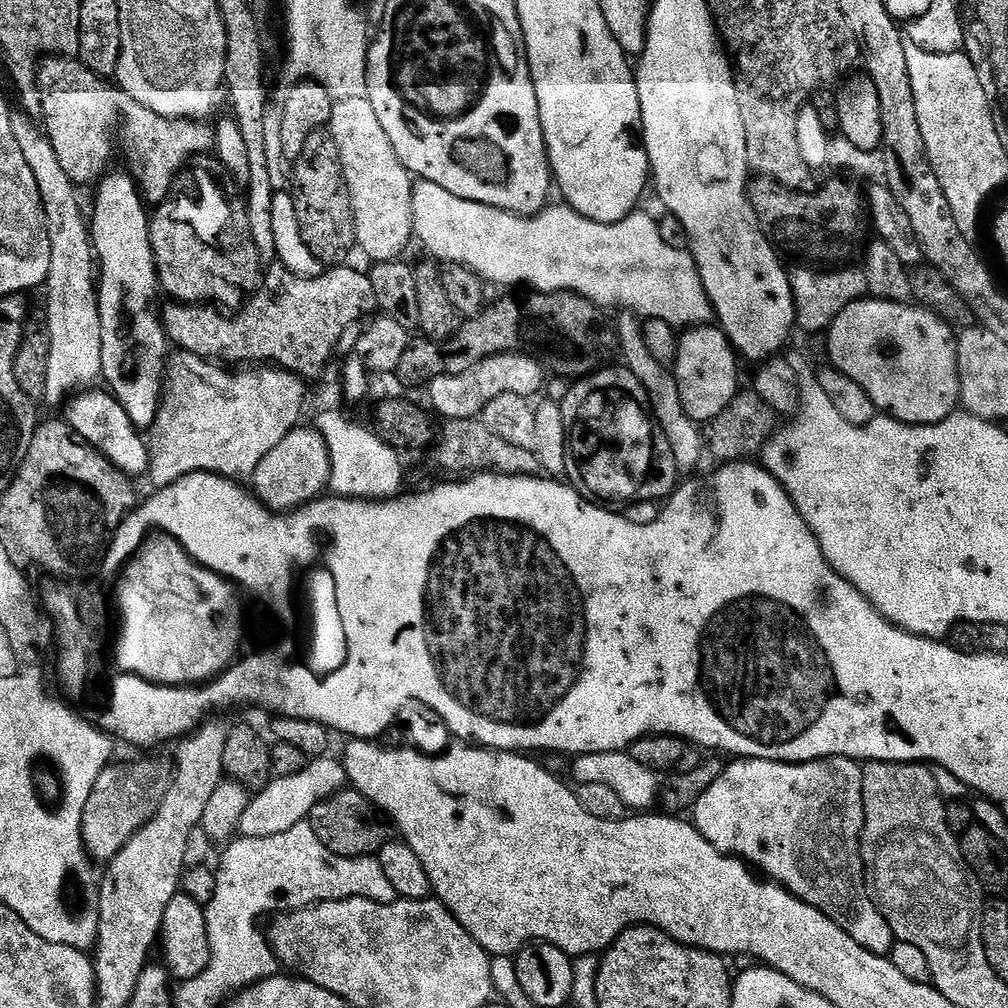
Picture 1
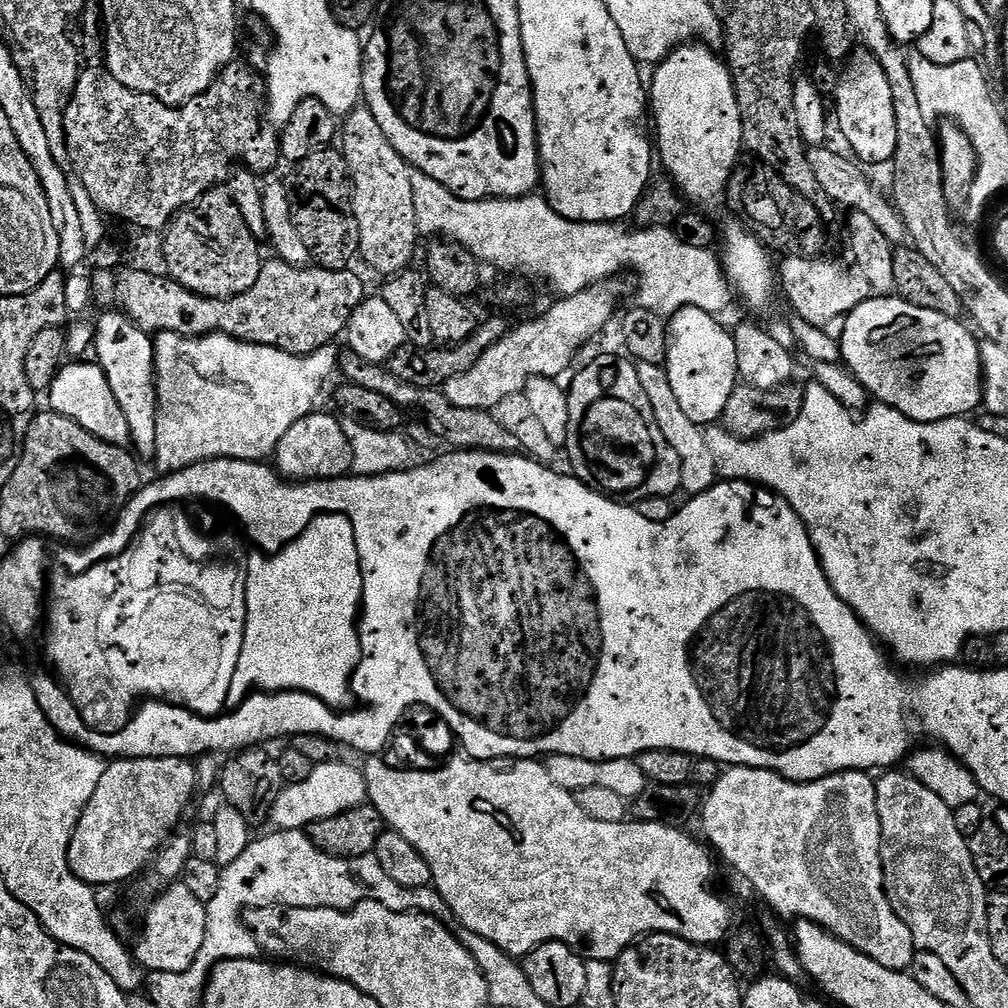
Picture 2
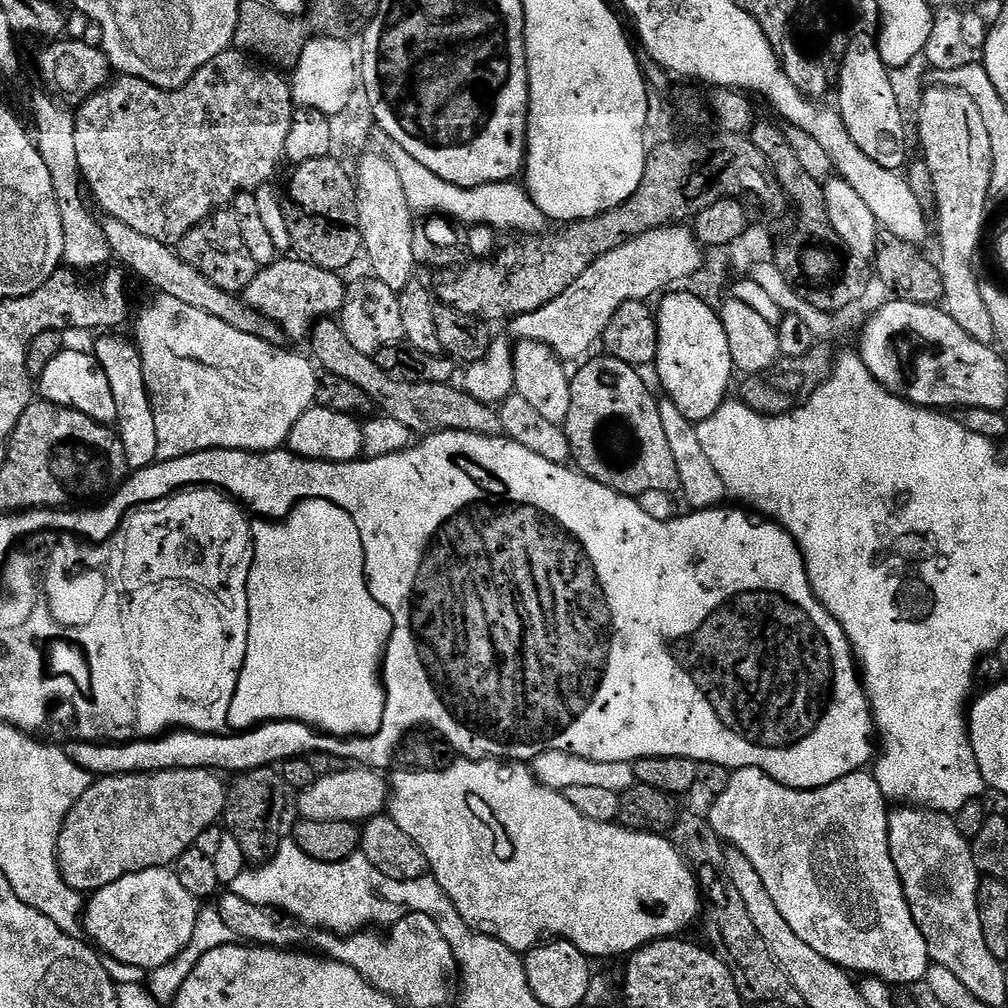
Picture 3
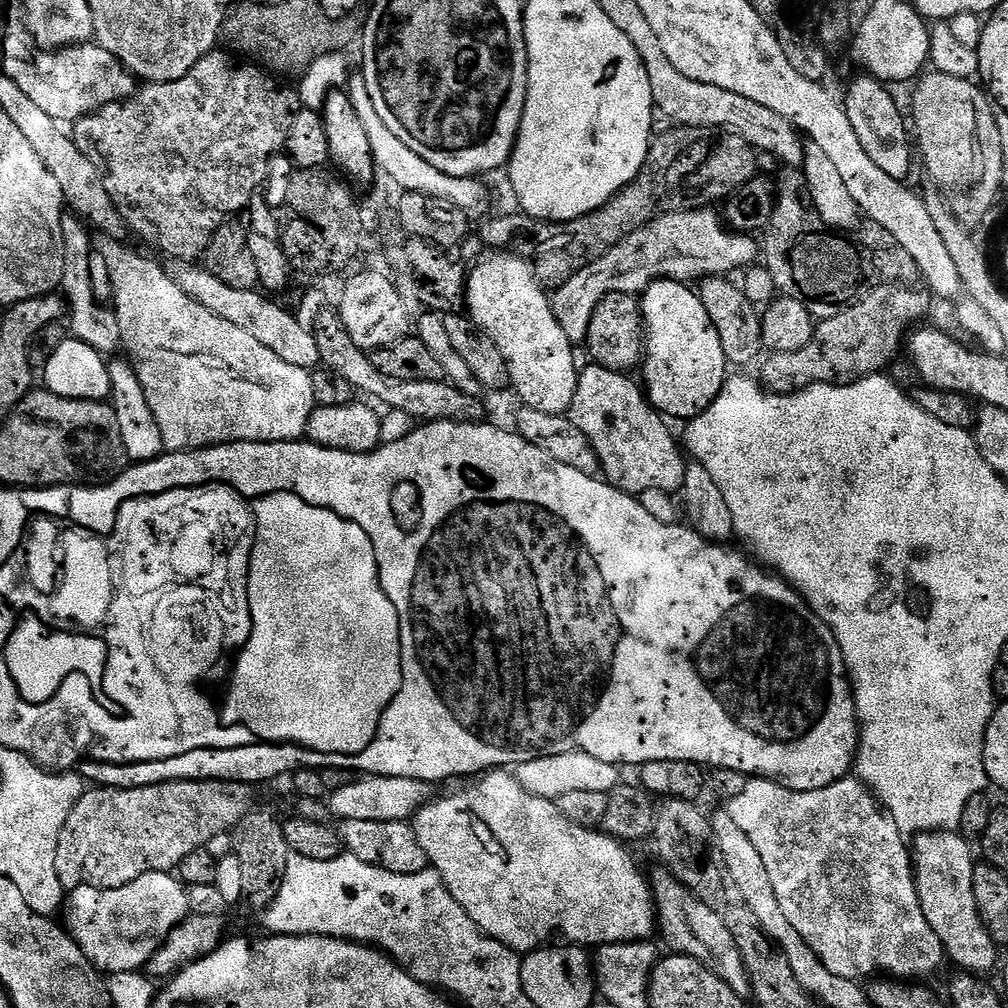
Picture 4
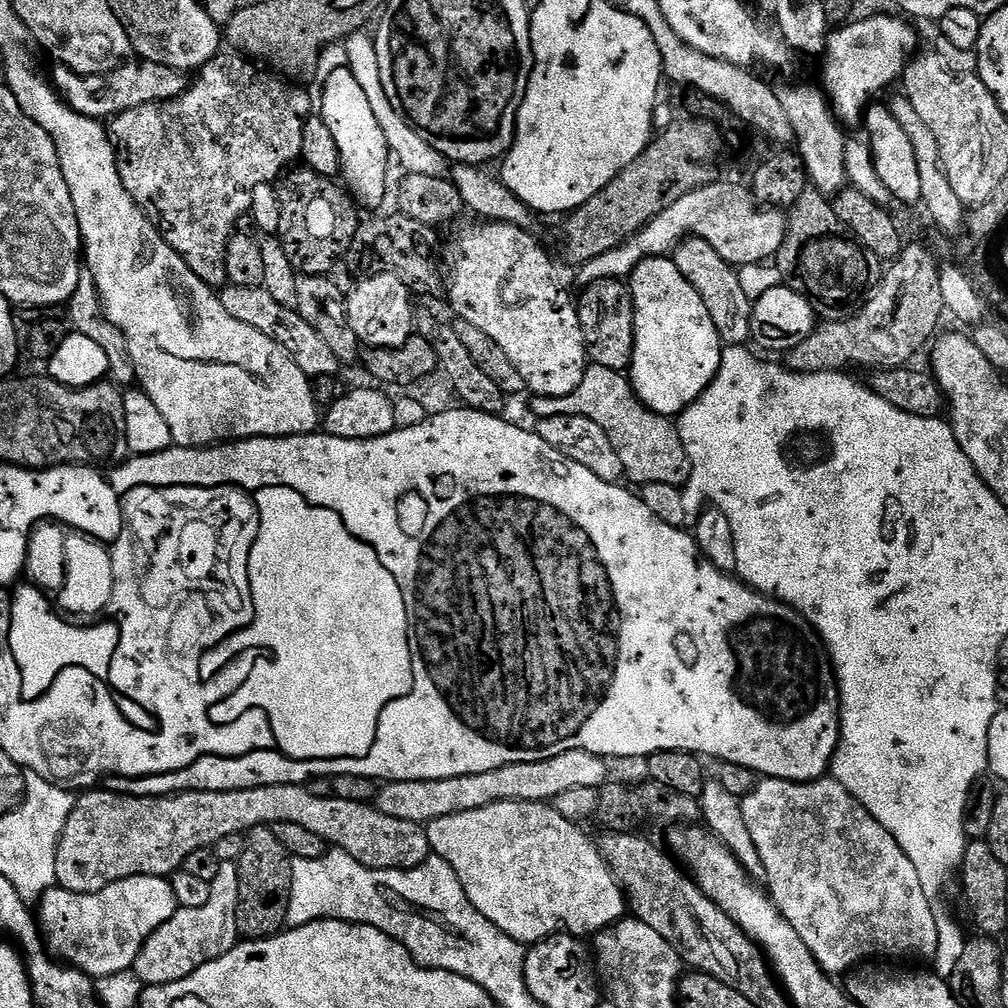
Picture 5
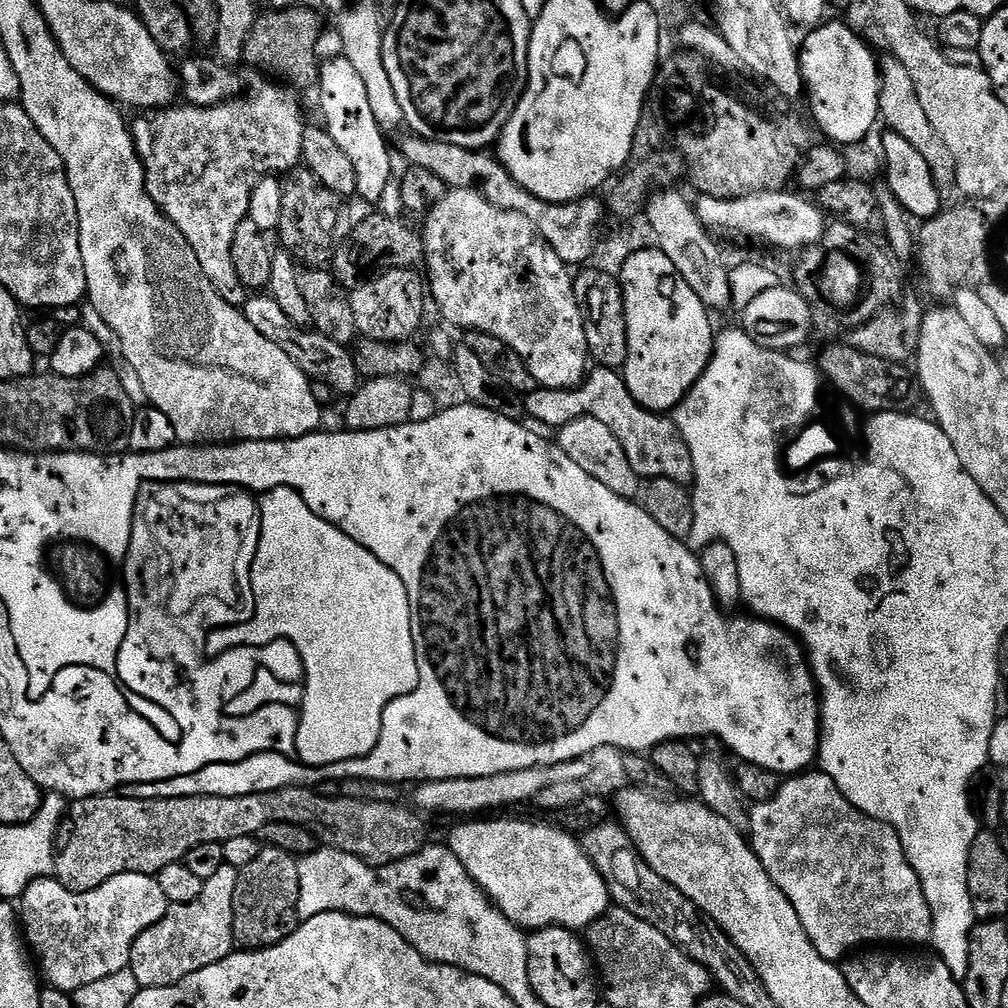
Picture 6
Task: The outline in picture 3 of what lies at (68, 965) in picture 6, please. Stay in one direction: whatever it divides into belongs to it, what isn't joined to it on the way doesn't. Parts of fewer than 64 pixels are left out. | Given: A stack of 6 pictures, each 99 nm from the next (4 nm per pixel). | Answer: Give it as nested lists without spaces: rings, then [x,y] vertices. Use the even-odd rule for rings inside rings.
[[[151,868],[126,874],[118,878],[118,882],[91,893],[83,909],[82,928],[85,933],[88,931],[87,939],[101,953],[104,951],[106,955],[113,956],[120,964],[151,970],[170,963],[187,946],[190,938],[194,938],[194,926],[199,920],[201,909],[198,901],[182,887],[182,882],[178,882],[175,871],[168,868]]]

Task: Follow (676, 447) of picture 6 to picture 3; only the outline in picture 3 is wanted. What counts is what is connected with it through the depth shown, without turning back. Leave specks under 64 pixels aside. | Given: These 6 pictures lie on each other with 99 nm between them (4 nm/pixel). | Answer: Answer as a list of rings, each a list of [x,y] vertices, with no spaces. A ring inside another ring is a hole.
[[[607,354],[599,355],[585,359],[570,380],[572,401],[566,431],[575,467],[623,496],[638,498],[646,490],[675,493],[680,479],[662,430],[657,399],[635,367]]]

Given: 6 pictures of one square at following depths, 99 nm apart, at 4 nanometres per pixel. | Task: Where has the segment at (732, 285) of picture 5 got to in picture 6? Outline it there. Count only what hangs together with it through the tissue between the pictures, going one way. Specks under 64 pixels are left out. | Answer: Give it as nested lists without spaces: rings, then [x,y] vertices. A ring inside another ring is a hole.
[[[672,186],[653,191],[648,197],[646,213],[652,225],[659,232],[660,251],[678,266],[678,274],[686,278],[690,290],[698,294],[698,298],[713,313],[724,312],[733,307],[731,282],[729,280],[730,264],[724,261],[724,252],[716,245],[717,237],[701,222],[696,213],[693,201],[687,200]]]

